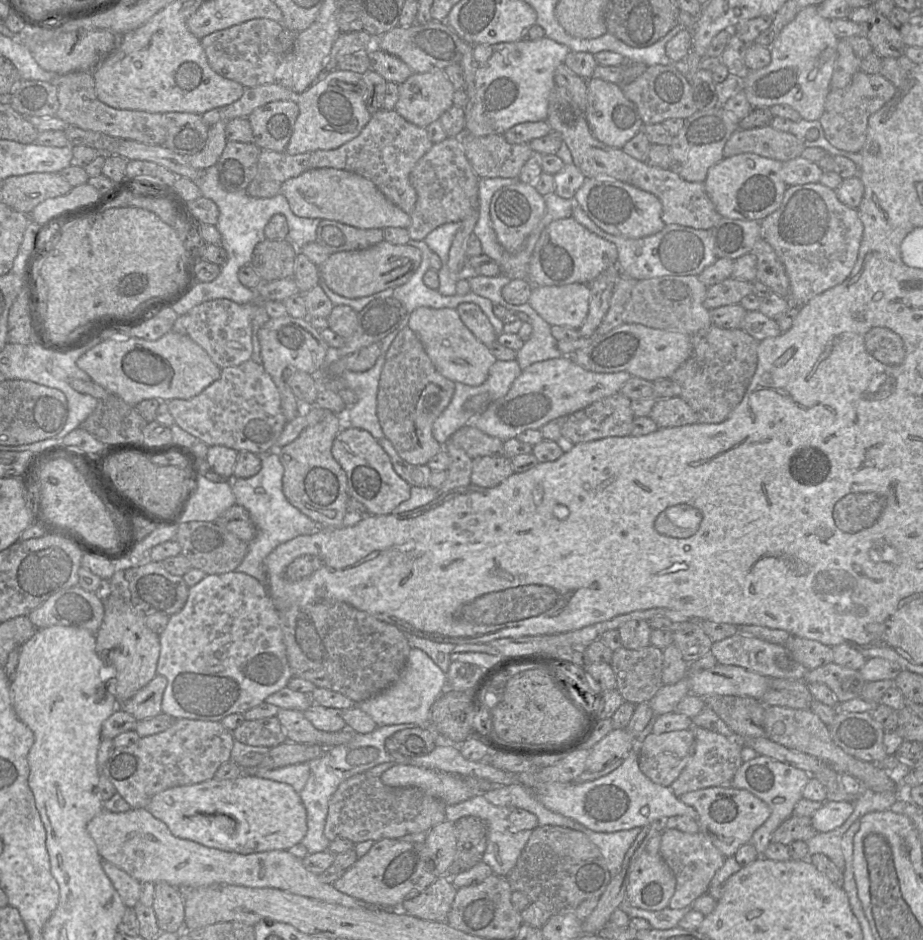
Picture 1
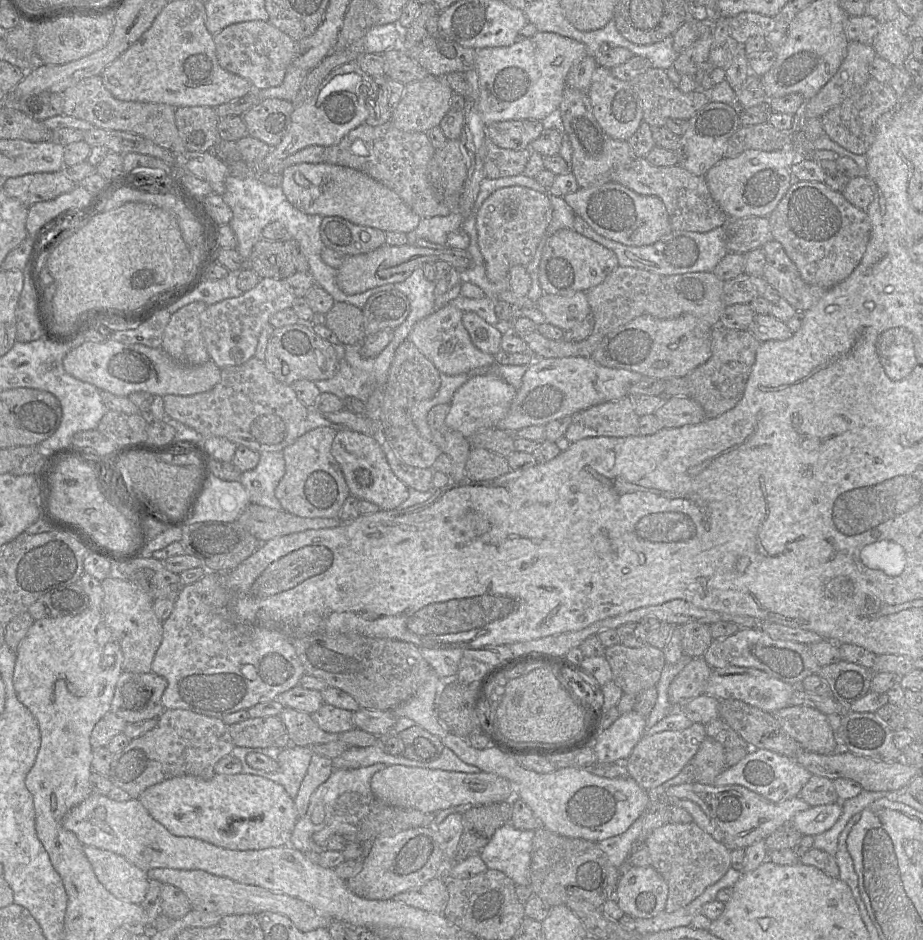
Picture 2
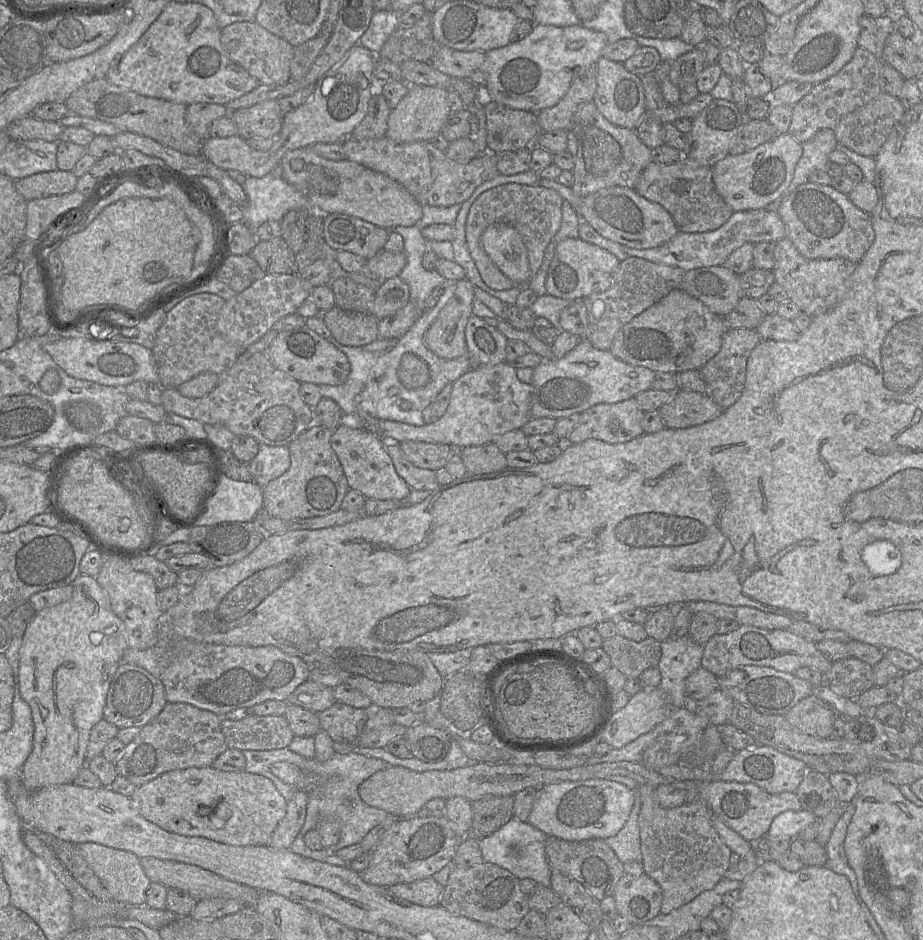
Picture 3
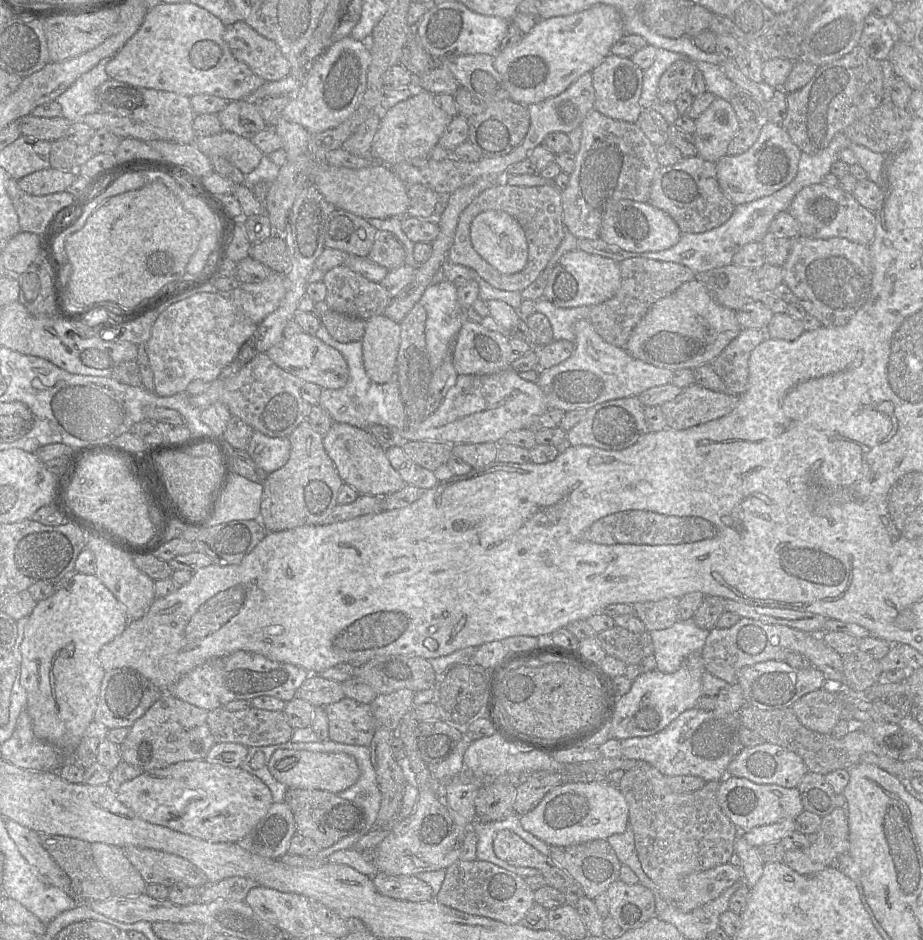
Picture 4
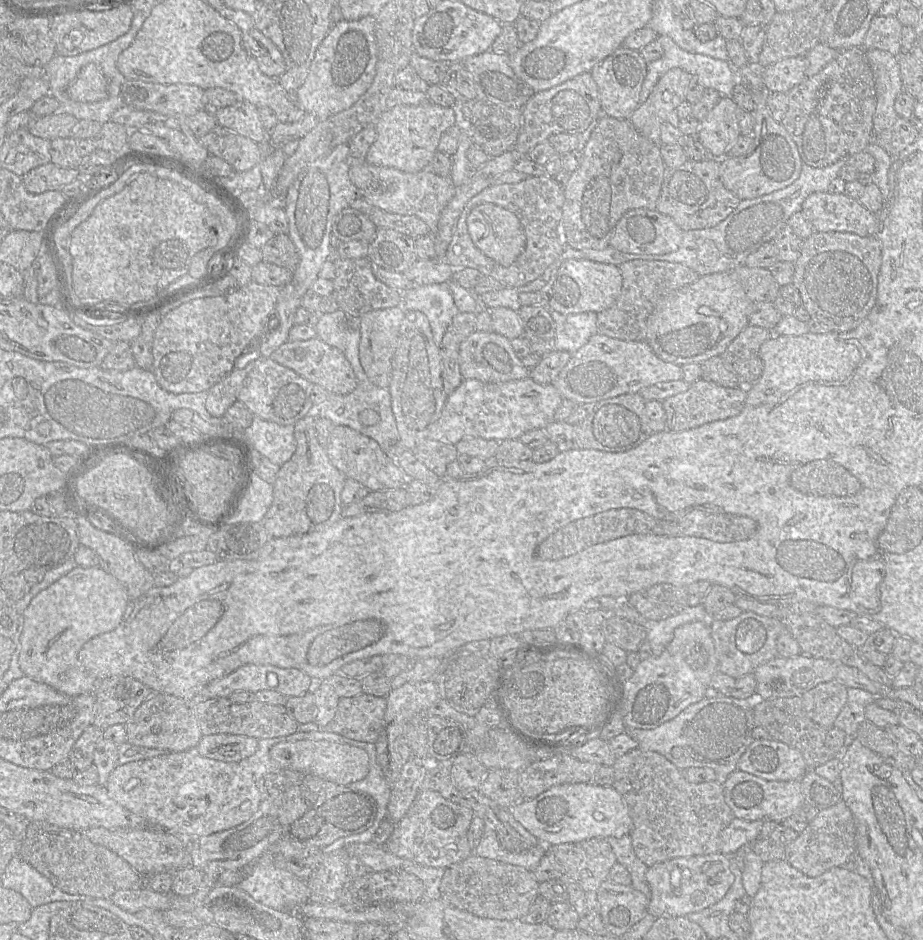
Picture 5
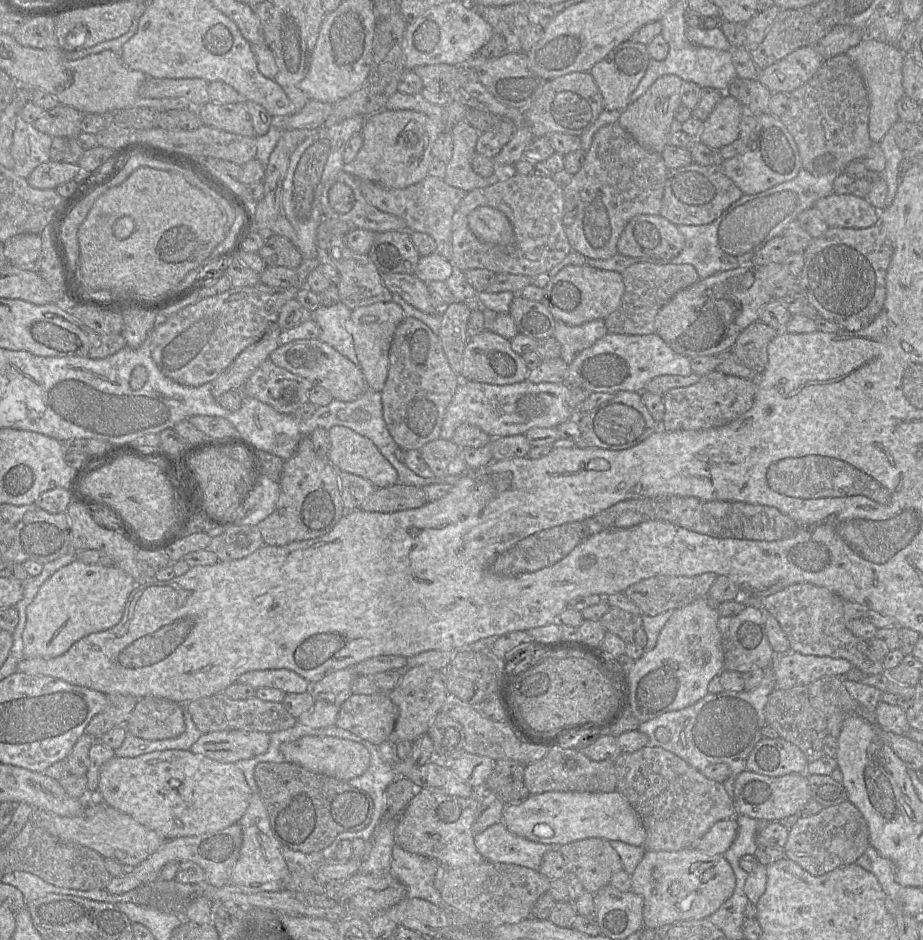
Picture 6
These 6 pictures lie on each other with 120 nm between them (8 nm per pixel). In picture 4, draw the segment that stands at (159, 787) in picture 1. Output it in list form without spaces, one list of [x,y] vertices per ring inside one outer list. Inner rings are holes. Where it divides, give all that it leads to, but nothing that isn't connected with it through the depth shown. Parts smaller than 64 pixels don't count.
[[[163,693],[162,696],[129,728],[128,735],[119,745],[124,762],[138,767],[142,772],[165,768],[181,761],[204,760],[216,743],[207,725],[208,710],[199,708],[175,696]]]

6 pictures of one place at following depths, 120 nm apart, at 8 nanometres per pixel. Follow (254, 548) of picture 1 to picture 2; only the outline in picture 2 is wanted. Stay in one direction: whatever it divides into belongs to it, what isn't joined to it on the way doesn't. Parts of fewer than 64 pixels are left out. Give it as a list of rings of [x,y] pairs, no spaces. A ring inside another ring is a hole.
[[[282,451],[260,452],[260,460],[254,469],[242,473],[240,483],[249,494],[250,502],[282,510],[275,496],[275,489],[285,474]]]

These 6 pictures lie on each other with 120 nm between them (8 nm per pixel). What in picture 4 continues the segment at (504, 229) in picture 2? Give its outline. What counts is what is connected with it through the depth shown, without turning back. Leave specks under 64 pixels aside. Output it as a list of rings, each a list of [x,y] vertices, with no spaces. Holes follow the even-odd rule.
[[[496,185],[482,192],[461,213],[454,241],[449,249],[449,263],[471,268],[493,287],[504,291],[523,291],[542,273],[560,246],[565,235],[561,191],[555,185],[521,187],[512,185]],[[500,210],[514,217],[524,230],[528,244],[527,264],[520,272],[506,275],[486,262],[473,248],[470,227],[473,219],[481,212]]]

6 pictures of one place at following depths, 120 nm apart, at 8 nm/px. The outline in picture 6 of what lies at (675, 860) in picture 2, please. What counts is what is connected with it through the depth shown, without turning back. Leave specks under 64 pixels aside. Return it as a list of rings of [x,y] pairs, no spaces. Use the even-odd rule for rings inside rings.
[[[645,746],[632,753],[622,753],[614,764],[618,777],[616,790],[629,801],[645,827],[647,837],[643,846],[646,851],[678,851],[693,847],[716,822],[736,816],[734,801],[723,783],[706,778],[701,771],[661,747]]]

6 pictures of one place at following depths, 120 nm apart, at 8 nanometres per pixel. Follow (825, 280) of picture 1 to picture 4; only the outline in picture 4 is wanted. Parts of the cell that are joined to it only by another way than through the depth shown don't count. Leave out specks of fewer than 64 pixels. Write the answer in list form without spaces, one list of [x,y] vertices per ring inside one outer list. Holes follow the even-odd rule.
[[[824,184],[804,187],[794,197],[788,209],[789,214],[798,222],[800,235],[814,239],[845,238],[852,242],[869,246],[876,230],[874,212],[861,206],[852,193]]]

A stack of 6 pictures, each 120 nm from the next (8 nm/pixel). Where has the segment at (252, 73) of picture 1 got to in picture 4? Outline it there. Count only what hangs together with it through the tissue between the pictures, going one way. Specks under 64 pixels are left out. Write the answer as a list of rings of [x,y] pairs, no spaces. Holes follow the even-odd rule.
[[[245,21],[226,26],[224,40],[234,57],[265,82],[278,81],[290,74],[290,64],[278,45],[260,35]]]

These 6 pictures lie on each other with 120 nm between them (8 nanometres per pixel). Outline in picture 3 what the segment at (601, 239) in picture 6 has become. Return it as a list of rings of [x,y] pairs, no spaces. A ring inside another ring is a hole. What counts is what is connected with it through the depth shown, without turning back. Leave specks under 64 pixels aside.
[[[593,101],[581,104],[571,121],[571,131],[577,142],[575,166],[572,170],[572,191],[580,197],[588,196],[601,189],[623,186],[631,189],[642,171],[652,162],[651,149],[636,134],[636,129],[616,126],[606,120]]]

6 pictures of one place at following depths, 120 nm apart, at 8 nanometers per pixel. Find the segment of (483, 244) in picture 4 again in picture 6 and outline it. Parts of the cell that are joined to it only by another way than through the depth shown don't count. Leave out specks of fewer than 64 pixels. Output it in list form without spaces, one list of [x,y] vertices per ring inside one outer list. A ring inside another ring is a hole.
[[[484,206],[475,209],[468,216],[471,232],[482,242],[506,245],[513,239],[513,227],[501,211]]]

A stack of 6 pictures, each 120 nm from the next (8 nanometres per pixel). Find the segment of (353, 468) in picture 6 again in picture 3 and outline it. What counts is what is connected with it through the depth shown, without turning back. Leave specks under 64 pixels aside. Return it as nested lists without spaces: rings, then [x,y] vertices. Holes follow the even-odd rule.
[[[344,421],[332,432],[331,447],[342,466],[348,485],[366,499],[406,501],[411,488],[401,478],[388,454],[385,441],[372,432]]]

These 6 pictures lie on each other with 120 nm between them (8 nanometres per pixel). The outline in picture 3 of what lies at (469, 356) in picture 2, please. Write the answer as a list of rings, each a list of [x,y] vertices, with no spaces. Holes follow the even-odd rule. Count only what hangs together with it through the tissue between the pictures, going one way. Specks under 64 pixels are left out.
[[[467,280],[456,282],[456,291],[424,334],[424,343],[435,355],[451,360],[468,356],[465,328],[472,314],[474,286]]]

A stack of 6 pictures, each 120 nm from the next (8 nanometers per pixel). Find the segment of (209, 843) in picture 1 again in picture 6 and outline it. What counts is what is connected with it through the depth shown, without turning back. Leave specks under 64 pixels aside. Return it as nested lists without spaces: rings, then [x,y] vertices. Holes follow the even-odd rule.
[[[163,750],[134,758],[110,758],[100,768],[95,799],[172,840],[218,832],[238,823],[252,793],[234,763],[218,762],[190,750]]]

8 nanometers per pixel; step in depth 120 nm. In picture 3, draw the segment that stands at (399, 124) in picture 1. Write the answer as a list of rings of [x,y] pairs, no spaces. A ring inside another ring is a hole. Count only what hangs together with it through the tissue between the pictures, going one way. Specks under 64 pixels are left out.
[[[387,137],[342,141],[347,160],[383,173],[402,185],[422,206],[448,207],[462,204],[485,181],[499,175],[496,153],[479,154],[468,163],[459,163],[447,157],[429,141],[396,143]]]

